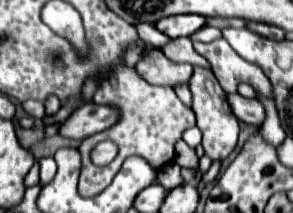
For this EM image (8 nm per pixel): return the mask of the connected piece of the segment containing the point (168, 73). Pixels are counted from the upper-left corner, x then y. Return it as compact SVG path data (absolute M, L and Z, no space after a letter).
M160 49L150 51L138 65L136 71L140 71L140 77L146 77L152 85L186 85L192 77L192 65L188 63L174 63L166 59L166 55Z

